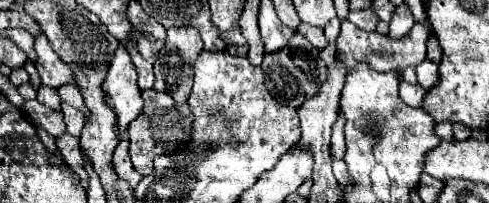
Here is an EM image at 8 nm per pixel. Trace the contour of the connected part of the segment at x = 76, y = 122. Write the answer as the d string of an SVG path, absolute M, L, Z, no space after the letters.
M63 102L63 110L61 112L63 112L65 124L67 124L67 132L73 134L75 138L79 138L83 126L85 126L85 116L77 108L73 108L73 106L65 104L65 102Z

